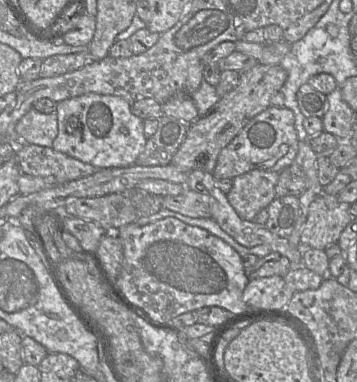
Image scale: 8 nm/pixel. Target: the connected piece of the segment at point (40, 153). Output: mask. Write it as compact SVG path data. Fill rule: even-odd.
M21 141L16 144L16 160L21 173L36 177L54 176L60 184L90 176L99 170L53 147Z

